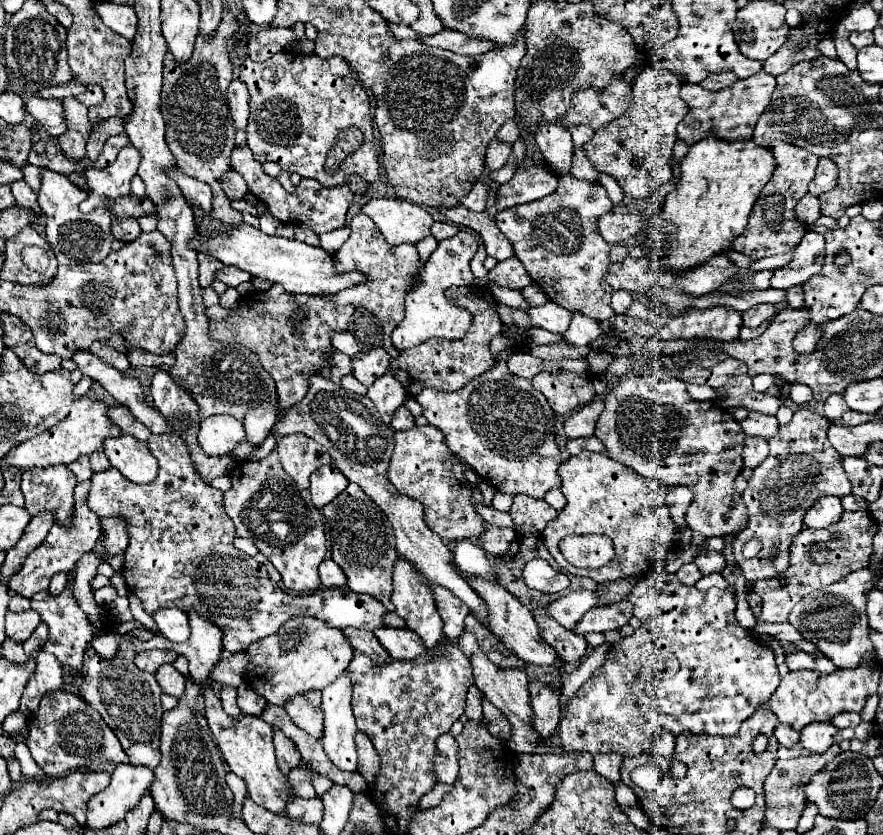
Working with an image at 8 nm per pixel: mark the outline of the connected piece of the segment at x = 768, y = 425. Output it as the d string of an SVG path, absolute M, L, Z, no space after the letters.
M750 412L742 422L740 422L742 430L748 436L762 436L762 438L770 438L778 432L778 420L776 416L770 414L760 414L760 412Z

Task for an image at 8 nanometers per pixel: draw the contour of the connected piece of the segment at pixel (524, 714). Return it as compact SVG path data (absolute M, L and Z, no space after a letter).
M464 632L460 636L460 650L470 658L472 662L472 668L474 668L474 684L478 686L478 690L496 706L500 708L508 722L512 724L512 740L510 740L510 746L512 750L516 752L540 752L540 750L546 750L550 744L544 744L544 742L536 742L536 734L532 734L532 710L528 710L528 676L524 670L518 670L518 668L508 668L508 670L500 670L496 668L488 656L480 650L478 642L476 642L476 636L470 634L470 632Z

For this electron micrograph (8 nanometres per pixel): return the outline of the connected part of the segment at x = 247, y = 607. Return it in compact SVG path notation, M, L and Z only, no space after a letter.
M172 432L164 436L150 436L146 444L158 460L156 480L148 484L134 484L128 478L124 478L116 468L110 468L108 472L98 472L92 476L88 506L100 518L122 516L126 520L130 544L124 550L122 574L126 578L128 588L132 590L132 594L138 596L148 614L154 614L158 608L180 608L184 612L192 608L200 610L200 614L212 618L212 622L216 622L222 628L222 646L228 652L246 650L250 642L278 632L278 628L294 616L320 618L326 622L328 628L338 630L344 630L348 626L362 630L374 630L384 626L382 616L386 614L386 610L380 606L380 602L368 598L366 594L356 594L348 588L324 588L316 590L314 594L296 596L284 592L282 588L276 588L276 584L268 578L266 568L262 568L254 558L234 548L234 524L224 512L222 492L204 484L204 480L192 466L192 458L188 454L184 440L176 432Z

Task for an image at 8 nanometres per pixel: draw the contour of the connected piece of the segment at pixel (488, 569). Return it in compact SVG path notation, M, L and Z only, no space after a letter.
M472 540L456 542L452 554L454 554L454 562L462 572L496 580L496 574L492 574L492 562L488 560L488 554L480 550L476 542Z

